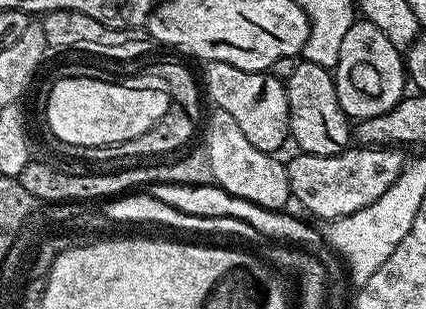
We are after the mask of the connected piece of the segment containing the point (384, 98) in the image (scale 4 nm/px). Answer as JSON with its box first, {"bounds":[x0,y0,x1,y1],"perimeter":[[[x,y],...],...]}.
{"bounds":[334,20,405,119],"perimeter":[[[356,20],[343,37],[341,52],[334,69],[338,104],[349,119],[373,118],[390,112],[405,97],[405,59],[382,32],[382,28],[367,20]]]}

